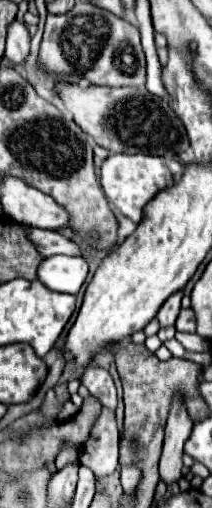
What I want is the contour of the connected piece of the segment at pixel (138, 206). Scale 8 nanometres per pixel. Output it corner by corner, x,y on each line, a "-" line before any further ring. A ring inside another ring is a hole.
109,154
107,160
101,164
99,176
101,176
99,182
101,182
101,188
107,196
107,200
111,204
115,204
115,208
123,216
131,218
135,224
143,216
143,206
159,190
173,184
173,174
167,170
163,160
157,156
151,156
151,154

